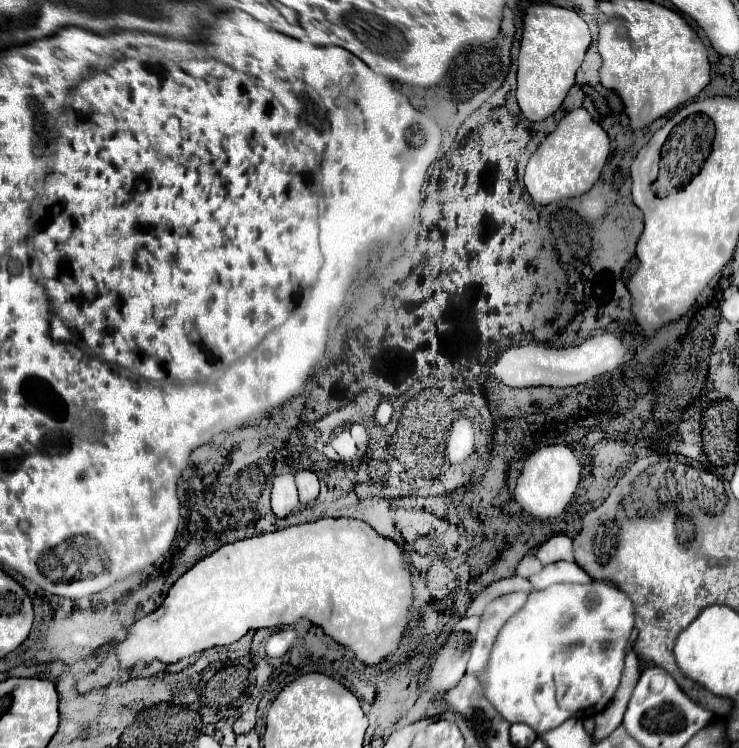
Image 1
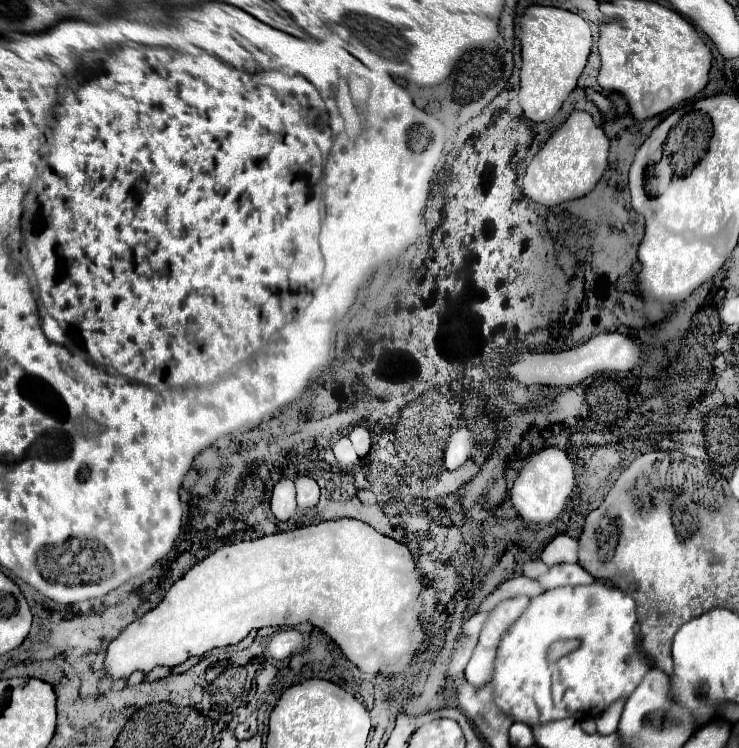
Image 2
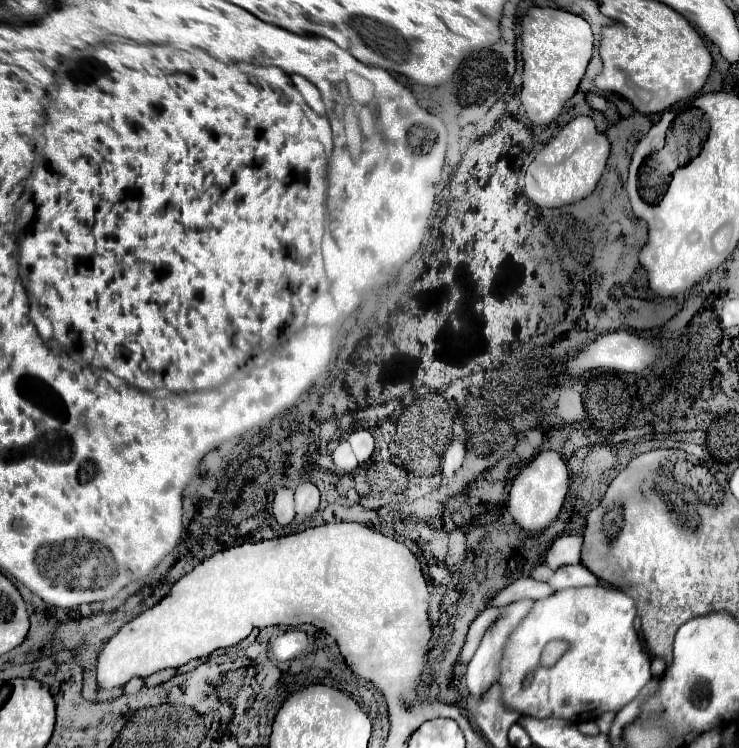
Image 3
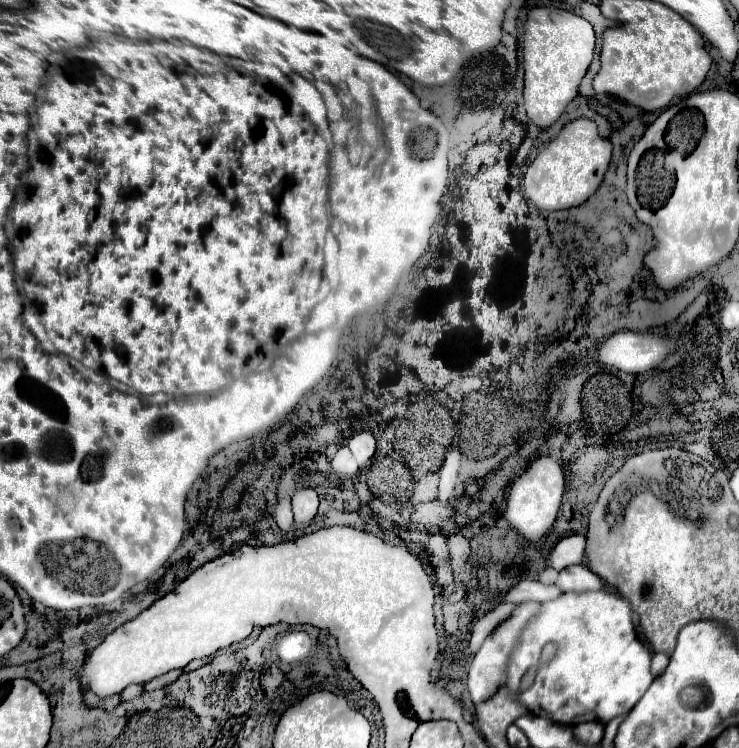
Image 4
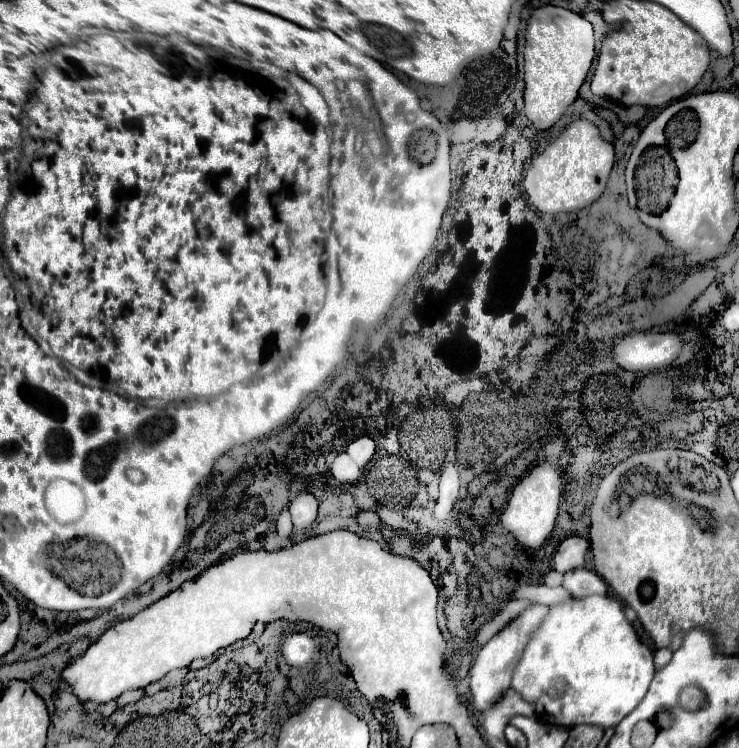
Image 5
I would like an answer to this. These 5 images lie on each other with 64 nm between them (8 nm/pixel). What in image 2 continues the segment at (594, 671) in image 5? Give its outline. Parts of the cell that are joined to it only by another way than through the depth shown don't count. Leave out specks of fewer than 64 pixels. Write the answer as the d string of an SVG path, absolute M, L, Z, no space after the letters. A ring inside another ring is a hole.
M594 582L588 586L560 586L530 598L530 604L524 610L524 614L512 624L512 628L504 632L504 638L500 640L496 652L494 676L490 680L496 706L504 714L508 714L514 722L524 722L528 726L562 720L568 716L574 716L576 720L598 718L614 700L628 698L642 682L644 674L650 670L650 666L636 650L634 624L636 624L634 600L620 588L606 586L606 582ZM558 640L578 640L580 646L574 652L562 656L558 662L550 664L546 662L548 648L552 642Z

